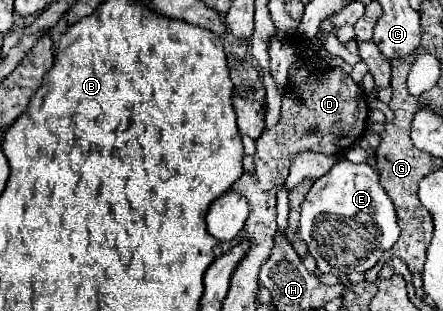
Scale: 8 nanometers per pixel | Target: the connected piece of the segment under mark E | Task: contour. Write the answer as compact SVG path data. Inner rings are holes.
M339 159L327 175L313 183L301 203L299 233L321 273L341 277L353 271L369 271L377 265L383 251L395 245L399 231L393 201L379 185L379 175L367 163L355 165L347 159Z

